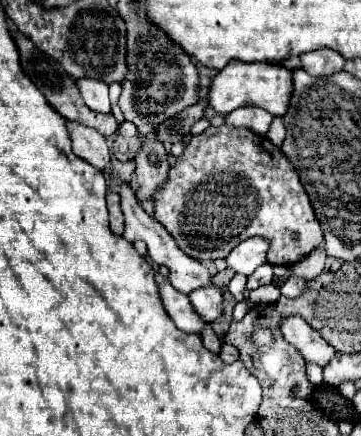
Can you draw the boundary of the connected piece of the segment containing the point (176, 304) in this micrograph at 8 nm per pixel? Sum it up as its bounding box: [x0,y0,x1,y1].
[159,281,207,333]

